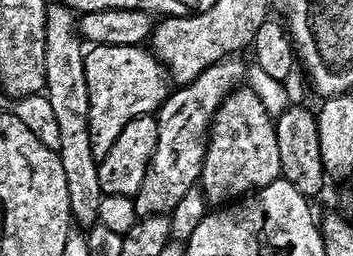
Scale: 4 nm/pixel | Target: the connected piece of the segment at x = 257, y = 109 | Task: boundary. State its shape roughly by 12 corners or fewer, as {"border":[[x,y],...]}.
{"border":[[254,90],[224,99],[198,187],[224,206],[281,179],[274,117]]}

